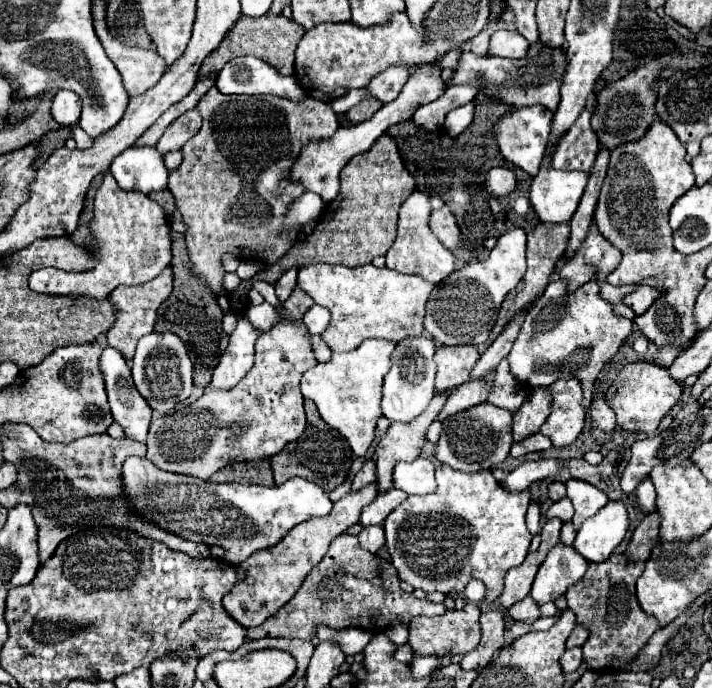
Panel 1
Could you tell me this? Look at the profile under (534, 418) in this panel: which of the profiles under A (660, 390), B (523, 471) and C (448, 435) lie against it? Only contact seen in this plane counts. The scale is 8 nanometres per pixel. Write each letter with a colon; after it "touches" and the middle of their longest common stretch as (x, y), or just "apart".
A: apart
B: apart
C: touches (511, 428)

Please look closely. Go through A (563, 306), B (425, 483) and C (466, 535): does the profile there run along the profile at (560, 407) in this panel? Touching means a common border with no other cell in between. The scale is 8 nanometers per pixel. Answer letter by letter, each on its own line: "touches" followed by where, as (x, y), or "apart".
A: touches (581, 385)
B: apart
C: apart

